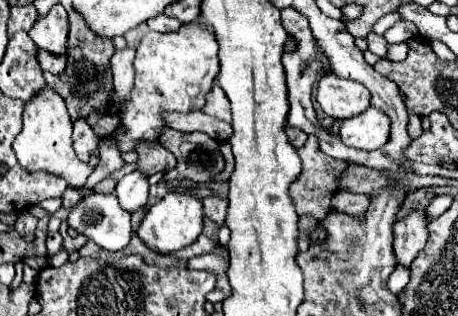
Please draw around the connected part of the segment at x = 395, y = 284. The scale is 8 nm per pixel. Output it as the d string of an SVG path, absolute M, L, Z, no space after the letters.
M397 266L395 272L393 272L393 274L389 276L389 280L387 280L387 290L389 290L391 294L399 296L401 290L407 286L407 282L409 282L409 268Z

